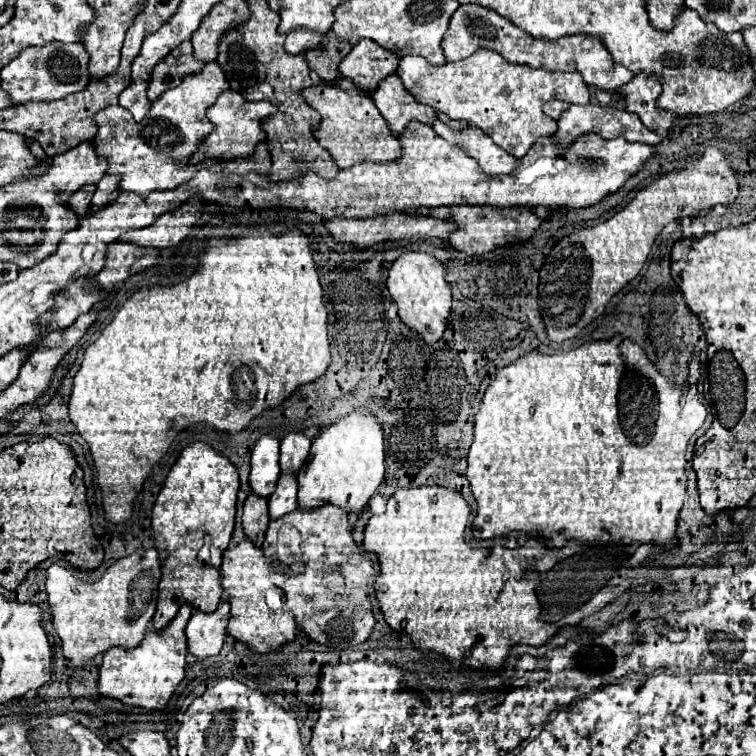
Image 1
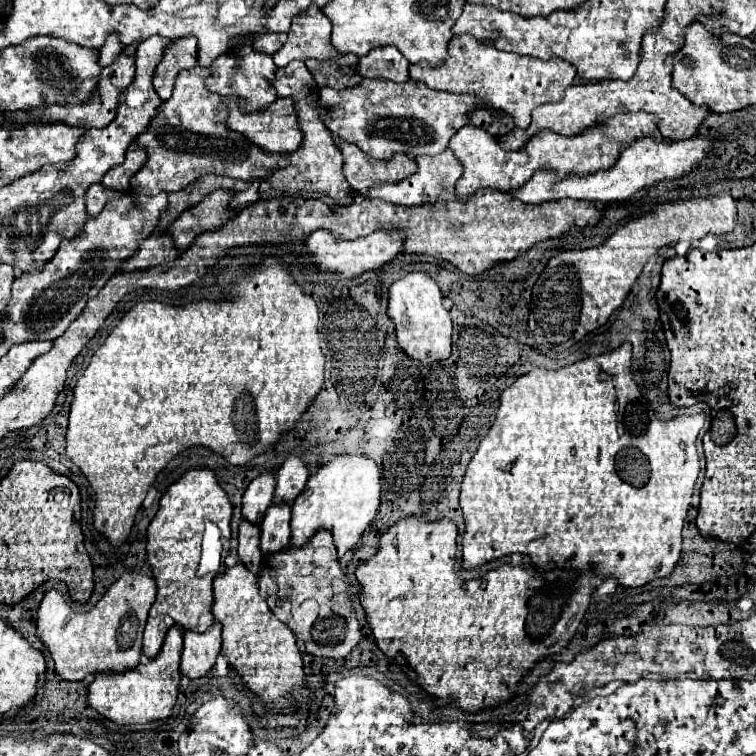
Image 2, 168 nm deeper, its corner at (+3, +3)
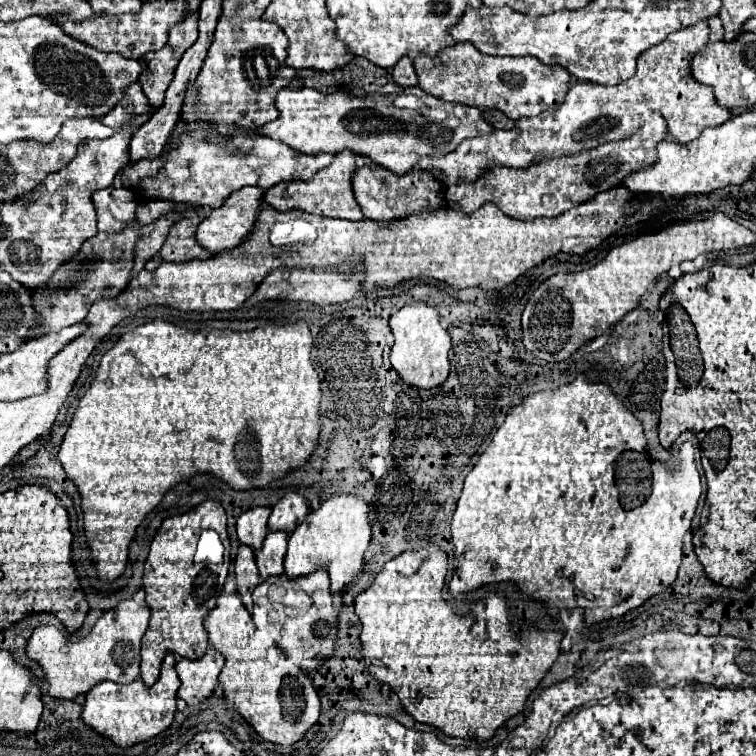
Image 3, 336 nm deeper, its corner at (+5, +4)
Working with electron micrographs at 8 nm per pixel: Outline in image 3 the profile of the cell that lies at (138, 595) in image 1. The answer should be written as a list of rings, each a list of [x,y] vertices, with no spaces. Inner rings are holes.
[[[122,600],[116,610],[106,612],[96,622],[92,632],[84,640],[78,640],[78,642],[66,640],[68,636],[66,636],[66,632],[62,628],[38,626],[34,630],[28,646],[26,646],[26,654],[28,654],[28,658],[36,660],[42,666],[42,670],[46,674],[46,680],[50,684],[48,696],[58,698],[58,700],[74,700],[76,696],[90,692],[90,688],[94,688],[96,684],[106,682],[106,680],[116,682],[116,684],[134,682],[140,676],[140,640],[142,640],[142,636],[144,636],[144,632],[148,628],[148,616],[150,616],[148,606],[138,606],[134,600]]]

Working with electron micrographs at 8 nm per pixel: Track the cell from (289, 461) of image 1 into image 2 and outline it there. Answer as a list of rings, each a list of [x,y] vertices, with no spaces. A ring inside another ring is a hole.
[[[288,455],[276,473],[276,493],[274,501],[294,501],[300,489],[304,489],[308,479],[308,467],[300,455]]]

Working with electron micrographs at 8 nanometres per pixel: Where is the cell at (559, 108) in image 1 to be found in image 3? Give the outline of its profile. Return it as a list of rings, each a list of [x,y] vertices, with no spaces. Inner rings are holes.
[[[698,22],[694,26],[682,28],[680,32],[672,32],[658,46],[642,52],[642,56],[638,58],[636,74],[630,80],[626,80],[626,82],[622,82],[618,86],[600,86],[600,84],[592,84],[592,82],[578,82],[568,90],[566,100],[560,106],[546,108],[538,116],[522,118],[522,120],[516,122],[516,126],[512,130],[494,130],[494,132],[490,132],[490,136],[464,140],[454,152],[450,152],[446,156],[420,158],[414,168],[416,170],[438,170],[442,174],[442,182],[446,186],[458,184],[458,182],[476,182],[478,178],[482,178],[494,166],[528,168],[528,166],[534,166],[538,162],[546,160],[546,158],[574,156],[574,154],[578,154],[582,150],[592,150],[592,148],[596,148],[600,144],[606,144],[606,142],[624,140],[624,138],[632,136],[646,122],[648,114],[652,114],[652,112],[660,112],[666,118],[670,134],[680,144],[690,144],[692,140],[696,140],[702,134],[704,128],[720,126],[726,120],[730,120],[730,116],[732,116],[732,112],[728,108],[718,106],[714,90],[710,86],[704,86],[704,84],[696,82],[694,76],[692,76],[692,70],[690,70],[690,62],[692,62],[694,54],[698,54],[708,44],[708,32],[710,30],[708,30],[706,22]]]

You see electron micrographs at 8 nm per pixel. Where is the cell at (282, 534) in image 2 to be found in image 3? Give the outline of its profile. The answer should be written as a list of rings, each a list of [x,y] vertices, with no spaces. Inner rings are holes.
[[[268,532],[262,548],[256,552],[256,566],[260,570],[260,578],[266,580],[270,576],[284,574],[284,554],[288,546],[286,532]]]

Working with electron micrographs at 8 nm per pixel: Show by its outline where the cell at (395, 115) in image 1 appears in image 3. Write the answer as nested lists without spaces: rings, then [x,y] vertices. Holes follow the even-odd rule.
[[[286,88],[278,94],[280,118],[262,126],[260,134],[280,140],[304,154],[338,154],[342,150],[352,150],[356,154],[370,156],[376,164],[402,176],[412,170],[416,160],[422,156],[446,156],[462,140],[492,132],[492,126],[482,118],[480,108],[450,102],[442,102],[440,108],[444,108],[444,120],[434,120],[414,110],[396,108],[392,94],[358,98],[346,92],[324,96],[312,88]]]

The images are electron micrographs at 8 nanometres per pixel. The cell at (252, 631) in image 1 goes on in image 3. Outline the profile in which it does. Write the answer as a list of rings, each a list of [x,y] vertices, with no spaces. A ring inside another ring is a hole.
[[[222,592],[216,608],[208,614],[204,628],[208,632],[208,644],[218,648],[226,658],[218,684],[224,696],[234,704],[236,712],[240,712],[240,716],[266,742],[290,748],[302,740],[320,718],[320,698],[308,676],[296,664],[290,664],[290,660],[278,650],[264,650],[252,616],[244,608],[238,592]]]

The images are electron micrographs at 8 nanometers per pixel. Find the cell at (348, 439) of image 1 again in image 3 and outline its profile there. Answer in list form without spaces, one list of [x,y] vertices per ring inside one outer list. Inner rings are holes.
[[[340,494],[322,502],[320,510],[310,510],[306,520],[288,538],[288,552],[284,560],[284,570],[290,580],[298,576],[308,576],[316,570],[326,570],[330,576],[330,592],[340,594],[348,584],[356,580],[362,572],[364,552],[370,542],[370,506],[356,496]]]

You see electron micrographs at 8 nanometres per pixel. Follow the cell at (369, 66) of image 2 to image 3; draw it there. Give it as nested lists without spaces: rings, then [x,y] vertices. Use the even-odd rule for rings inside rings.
[[[402,58],[394,68],[392,68],[392,78],[394,82],[398,82],[398,86],[416,86],[418,84],[418,76],[412,64],[412,58]]]

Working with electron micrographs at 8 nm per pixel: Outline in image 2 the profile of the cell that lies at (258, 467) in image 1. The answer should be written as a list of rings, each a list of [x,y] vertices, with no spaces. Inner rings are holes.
[[[264,471],[250,481],[242,499],[242,515],[246,519],[250,519],[252,523],[260,523],[260,517],[264,517],[264,509],[268,509],[268,503],[272,503],[274,485],[276,483],[272,471]]]

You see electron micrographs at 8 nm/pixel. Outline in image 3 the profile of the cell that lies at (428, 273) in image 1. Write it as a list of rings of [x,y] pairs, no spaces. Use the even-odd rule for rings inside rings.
[[[424,302],[404,306],[390,318],[390,328],[396,338],[392,352],[390,352],[390,362],[392,362],[392,368],[398,372],[398,376],[406,384],[422,388],[422,390],[442,386],[446,378],[450,376],[448,352],[452,344],[450,344],[448,332],[440,326],[438,310]]]

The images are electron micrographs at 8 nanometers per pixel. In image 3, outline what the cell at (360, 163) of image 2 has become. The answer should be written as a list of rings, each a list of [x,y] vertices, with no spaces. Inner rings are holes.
[[[358,168],[354,174],[354,196],[360,204],[364,216],[374,222],[390,224],[394,220],[424,214],[424,212],[438,212],[444,206],[444,186],[430,174],[422,170],[412,170],[410,174],[396,176],[386,168]]]

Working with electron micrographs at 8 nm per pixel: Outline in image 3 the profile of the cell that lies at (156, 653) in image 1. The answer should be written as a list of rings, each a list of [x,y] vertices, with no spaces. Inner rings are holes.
[[[166,654],[160,678],[150,688],[146,688],[140,680],[128,686],[118,686],[114,682],[98,684],[86,694],[86,704],[82,710],[84,724],[88,724],[94,732],[112,740],[120,748],[128,748],[158,736],[160,732],[170,728],[176,712],[176,692],[180,688],[180,680],[174,666],[176,666],[176,656]]]

